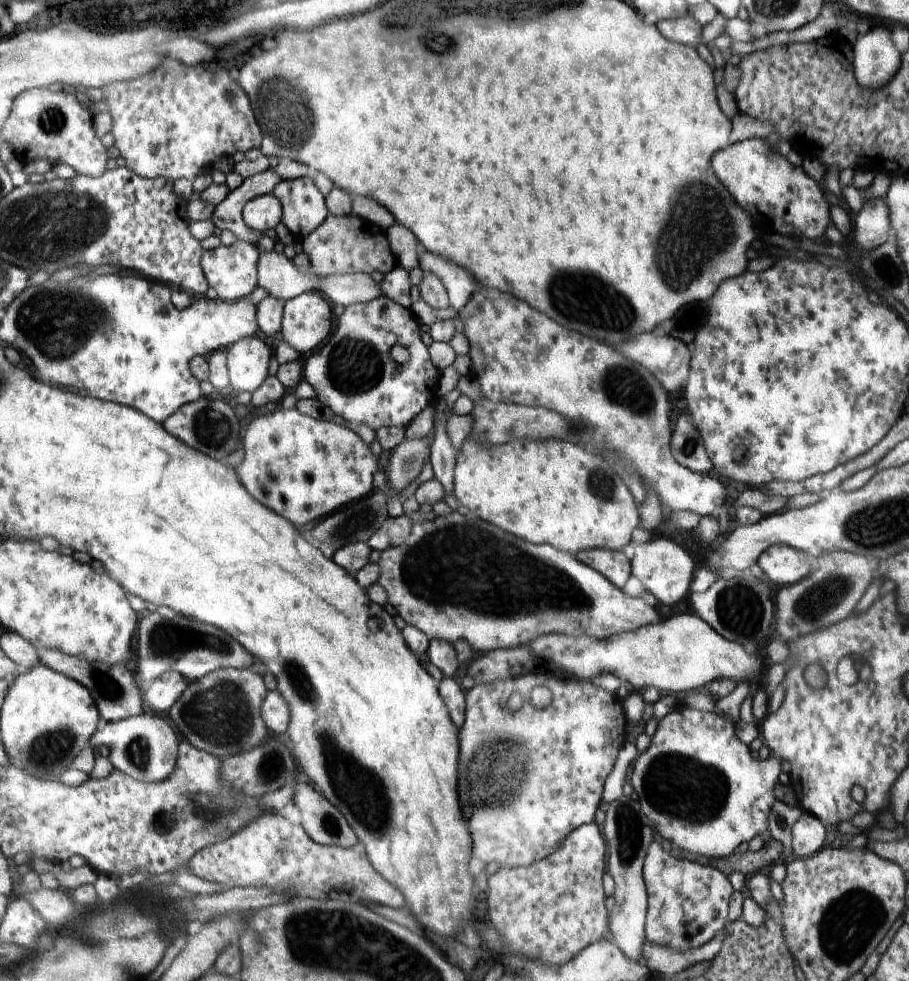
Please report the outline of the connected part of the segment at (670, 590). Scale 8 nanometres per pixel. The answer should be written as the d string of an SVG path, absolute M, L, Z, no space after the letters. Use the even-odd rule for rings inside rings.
M652 537L644 543L634 544L633 573L640 580L644 588L654 594L662 604L676 604L680 602L692 582L694 562L692 558L672 540L666 537Z

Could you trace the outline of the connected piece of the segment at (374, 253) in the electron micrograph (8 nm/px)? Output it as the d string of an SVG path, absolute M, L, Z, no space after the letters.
M329 214L318 228L301 241L303 253L311 264L310 270L321 279L344 273L370 275L372 272L382 272L385 275L394 268L394 256L388 246L386 229L357 215L337 217Z

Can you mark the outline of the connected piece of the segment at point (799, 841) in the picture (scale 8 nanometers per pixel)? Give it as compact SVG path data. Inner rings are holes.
M803 811L791 830L792 856L806 858L820 850L826 840L825 826L813 814Z

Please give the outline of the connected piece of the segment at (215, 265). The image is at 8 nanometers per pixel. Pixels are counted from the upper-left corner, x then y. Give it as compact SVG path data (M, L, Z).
M237 240L233 245L219 245L218 247L205 250L201 257L202 272L214 288L222 301L240 301L256 290L257 270L261 254L254 248L253 244Z

